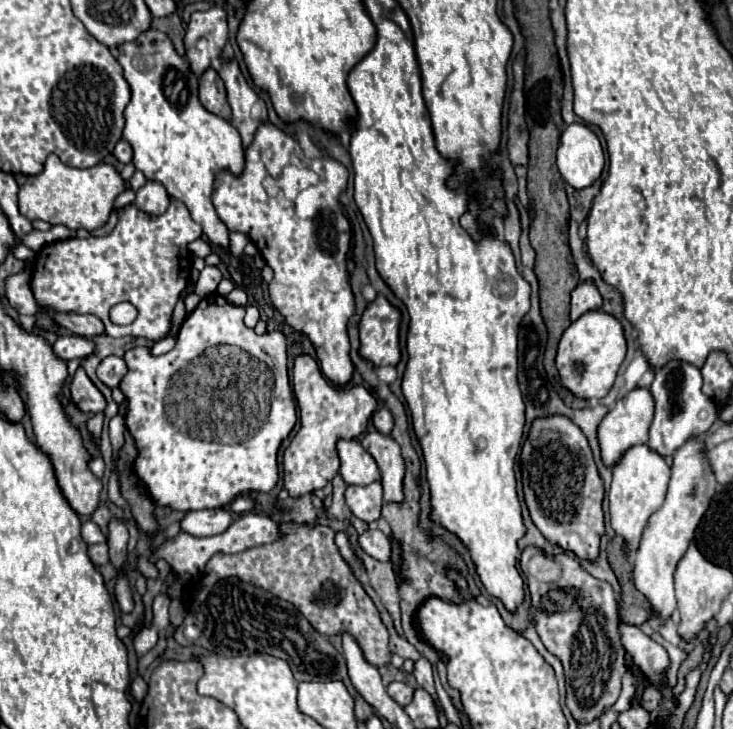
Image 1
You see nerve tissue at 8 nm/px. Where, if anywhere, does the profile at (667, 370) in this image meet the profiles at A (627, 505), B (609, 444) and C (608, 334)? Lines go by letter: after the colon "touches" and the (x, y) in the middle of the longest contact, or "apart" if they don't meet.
A: touches (655, 450)
B: touches (653, 414)
C: apart

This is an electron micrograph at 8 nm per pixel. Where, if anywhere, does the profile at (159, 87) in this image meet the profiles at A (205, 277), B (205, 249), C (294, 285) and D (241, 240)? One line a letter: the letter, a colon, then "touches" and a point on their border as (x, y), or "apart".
A: apart
B: touches (207, 240)
C: touches (213, 190)
D: touches (229, 242)

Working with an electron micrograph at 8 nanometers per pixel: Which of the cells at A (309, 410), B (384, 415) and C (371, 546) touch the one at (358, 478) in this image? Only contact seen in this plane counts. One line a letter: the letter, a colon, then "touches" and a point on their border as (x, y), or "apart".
A: touches (337, 450)
B: apart
C: apart

